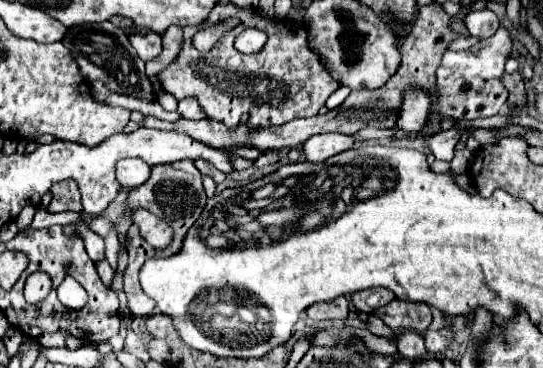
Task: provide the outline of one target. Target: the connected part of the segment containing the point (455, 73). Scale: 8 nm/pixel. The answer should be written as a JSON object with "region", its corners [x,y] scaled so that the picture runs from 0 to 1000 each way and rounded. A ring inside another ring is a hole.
{"region":[[[921,76],[910,98],[884,109],[866,136],[818,141],[818,158],[803,190],[803,283],[796,288],[814,321],[836,326],[880,326],[913,315],[936,272],[936,245],[924,228],[928,168],[943,136],[939,92]]]}

